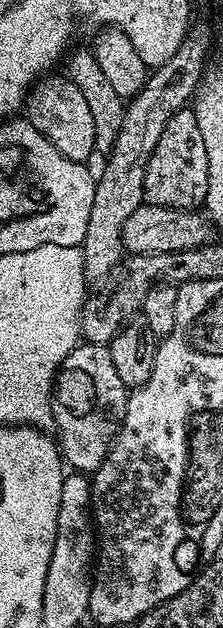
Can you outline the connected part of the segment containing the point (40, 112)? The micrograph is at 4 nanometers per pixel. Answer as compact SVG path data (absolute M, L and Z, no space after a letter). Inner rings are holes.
M45 76L28 91L26 99L26 117L28 121L66 156L75 162L87 163L88 157L96 154L96 137L94 136L94 119L90 113L82 92L69 80L67 76L52 78Z

